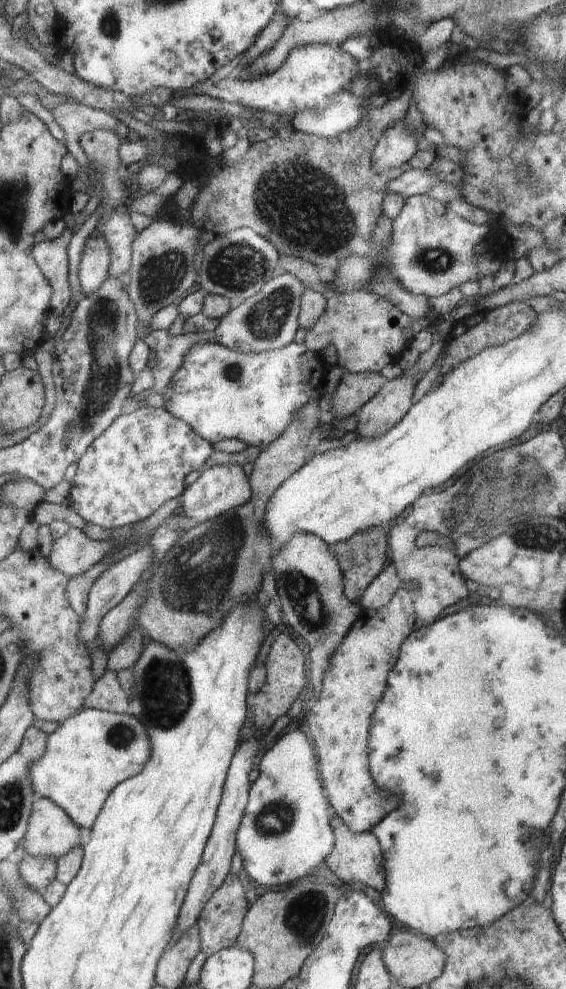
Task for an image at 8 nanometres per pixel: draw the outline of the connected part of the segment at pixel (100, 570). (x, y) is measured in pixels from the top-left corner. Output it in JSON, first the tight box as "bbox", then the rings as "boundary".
{"bbox":[70,562,113,619],"boundary":[[[100,562],[96,564],[94,568],[88,570],[85,574],[76,576],[70,582],[70,602],[77,610],[77,614],[83,619],[89,608],[90,592],[92,592],[92,586],[94,582],[106,572],[110,570],[113,564],[108,564],[108,562]]]}

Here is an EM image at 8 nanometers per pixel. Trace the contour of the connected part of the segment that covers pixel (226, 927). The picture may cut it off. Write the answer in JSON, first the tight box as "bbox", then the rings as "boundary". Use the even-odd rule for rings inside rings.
{"bbox":[200,875,246,955],"boundary":[[[229,875],[200,912],[201,950],[204,954],[217,955],[219,951],[235,946],[236,936],[241,934],[240,926],[243,925],[242,920],[230,912],[236,912],[240,906],[244,906],[244,902],[246,900],[240,878]]]}

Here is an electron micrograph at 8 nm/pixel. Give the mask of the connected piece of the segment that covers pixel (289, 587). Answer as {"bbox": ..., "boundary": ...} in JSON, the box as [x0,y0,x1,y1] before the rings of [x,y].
{"bbox":[272,532,360,700],"boundary":[[[296,532],[288,542],[280,547],[275,554],[274,569],[272,574],[275,576],[277,596],[276,601],[283,612],[284,622],[294,628],[308,644],[310,658],[310,684],[312,689],[308,695],[308,700],[313,700],[322,690],[322,680],[325,679],[326,672],[329,672],[330,664],[334,652],[341,647],[345,637],[348,635],[350,626],[353,626],[354,620],[360,614],[360,603],[350,601],[344,592],[344,573],[338,565],[337,558],[333,556],[330,546],[326,545],[320,537],[314,534],[304,534]]]}

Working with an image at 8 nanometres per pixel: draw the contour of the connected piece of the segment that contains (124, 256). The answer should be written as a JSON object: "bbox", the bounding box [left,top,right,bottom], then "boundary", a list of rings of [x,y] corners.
{"bbox":[102,207,141,277],"boundary":[[[129,207],[116,210],[102,228],[112,248],[111,276],[121,277],[132,271],[134,244],[141,232],[134,226],[131,213]]]}

